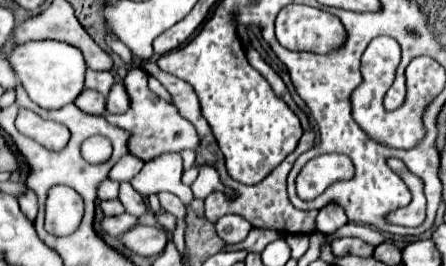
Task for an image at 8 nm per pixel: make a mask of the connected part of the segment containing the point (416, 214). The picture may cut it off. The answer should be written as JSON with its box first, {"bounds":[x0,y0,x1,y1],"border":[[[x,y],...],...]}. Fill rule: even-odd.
{"bounds":[387,158,426,227],"border":[[[390,158],[387,160],[387,164],[393,170],[393,173],[397,173],[403,179],[403,183],[409,187],[412,195],[411,203],[406,207],[390,213],[387,216],[387,221],[406,227],[419,226],[426,217],[426,198],[423,192],[423,181],[417,179],[415,175],[411,175],[400,159]]]}

